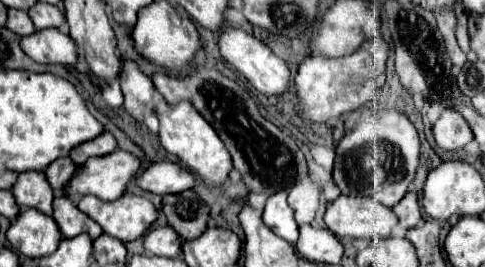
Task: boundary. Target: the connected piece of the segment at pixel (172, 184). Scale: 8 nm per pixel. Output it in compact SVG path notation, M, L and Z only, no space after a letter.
M159 161L159 163L153 163L149 169L143 171L143 175L137 179L137 185L143 191L167 195L167 193L181 193L181 191L193 189L195 177L191 171L183 169L177 163Z

